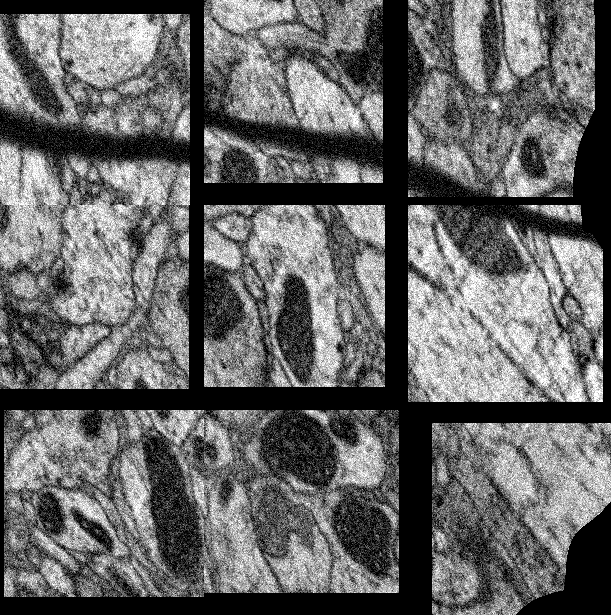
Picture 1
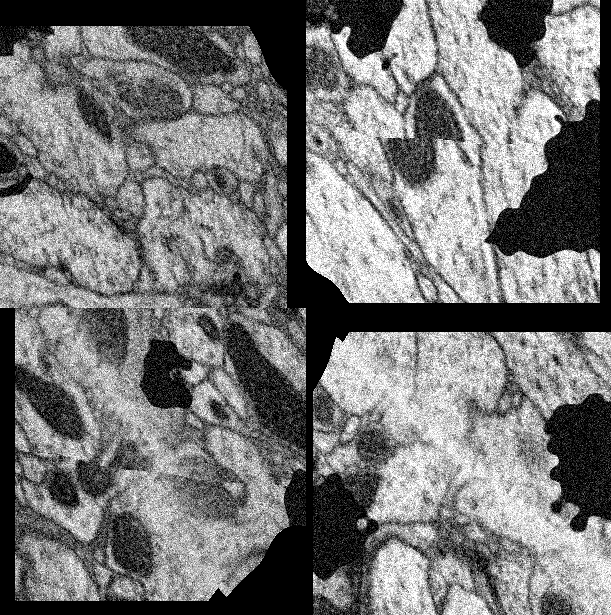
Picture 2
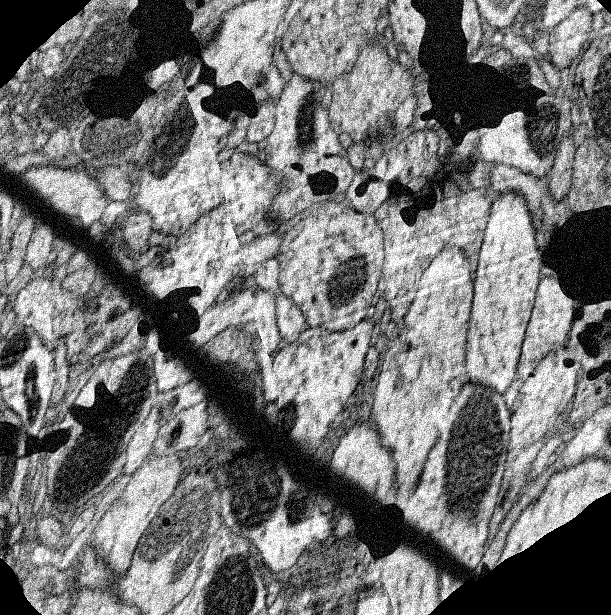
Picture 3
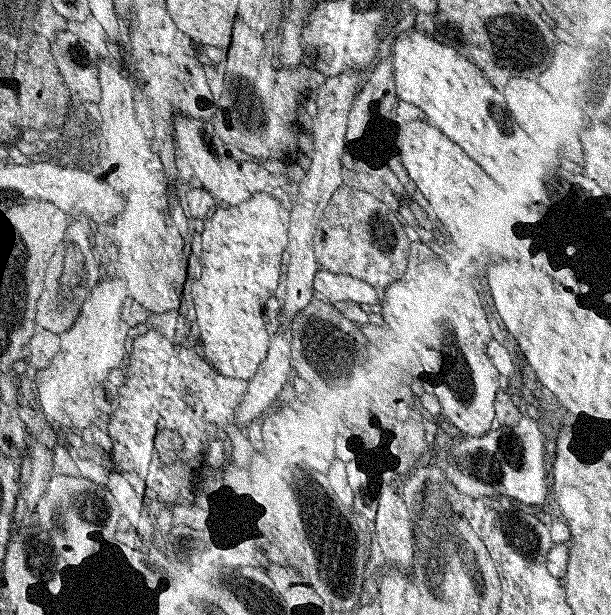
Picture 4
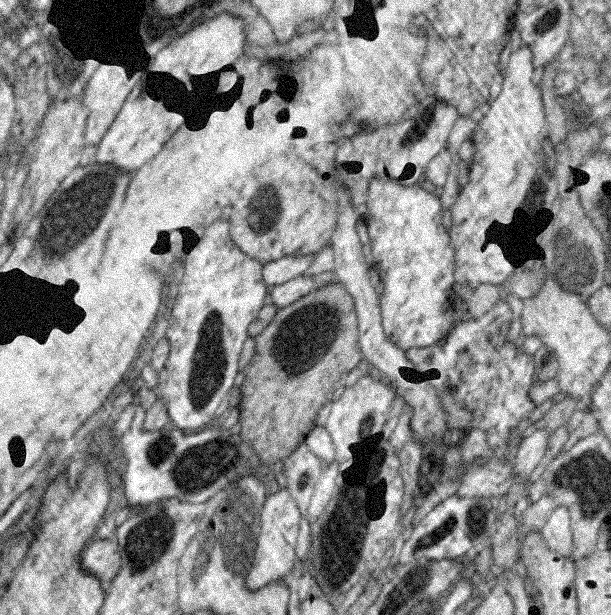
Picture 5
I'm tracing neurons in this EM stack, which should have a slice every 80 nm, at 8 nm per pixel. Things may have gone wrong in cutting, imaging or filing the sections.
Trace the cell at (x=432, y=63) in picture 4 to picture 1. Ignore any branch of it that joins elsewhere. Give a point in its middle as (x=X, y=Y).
(x=333, y=122)

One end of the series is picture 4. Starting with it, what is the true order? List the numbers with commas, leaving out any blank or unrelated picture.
4, 2, 5, 3, 1

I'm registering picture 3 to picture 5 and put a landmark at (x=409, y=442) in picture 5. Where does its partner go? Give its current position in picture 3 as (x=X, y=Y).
(x=127, y=339)

